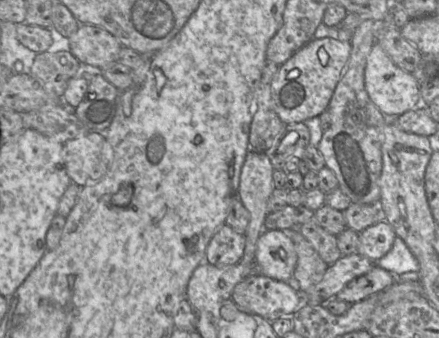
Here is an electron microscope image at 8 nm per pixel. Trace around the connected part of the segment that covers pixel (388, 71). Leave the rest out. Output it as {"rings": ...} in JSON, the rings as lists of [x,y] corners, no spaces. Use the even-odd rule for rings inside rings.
{"rings":[[[376,42],[367,58],[365,88],[369,98],[388,118],[395,118],[421,104],[421,95],[416,78],[412,73],[398,67]]]}

